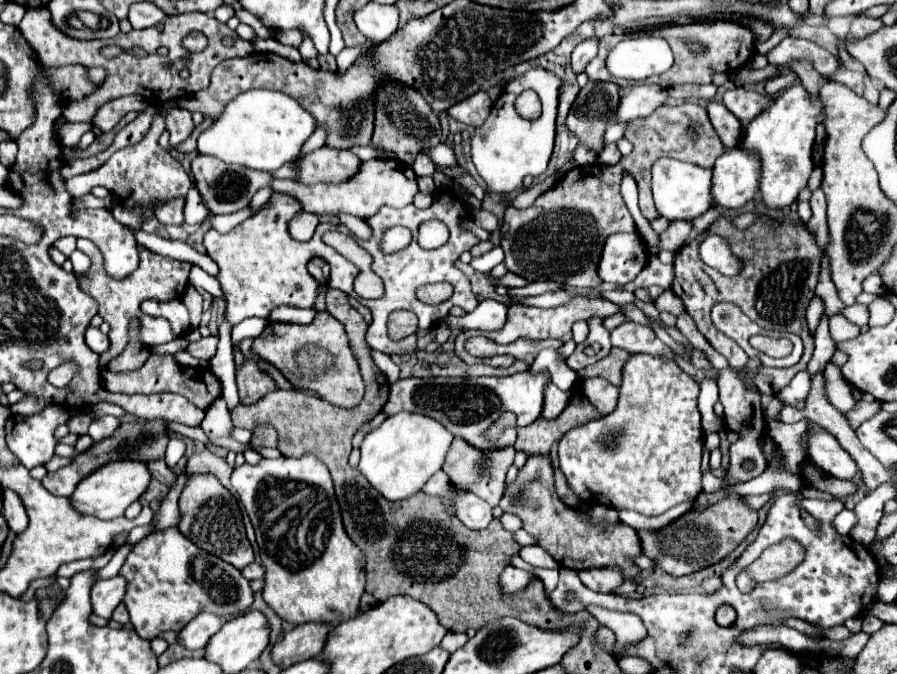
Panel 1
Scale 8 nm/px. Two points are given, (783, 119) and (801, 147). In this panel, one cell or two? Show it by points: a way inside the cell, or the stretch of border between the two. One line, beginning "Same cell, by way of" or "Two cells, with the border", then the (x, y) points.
Same cell, by way of (790, 134)

